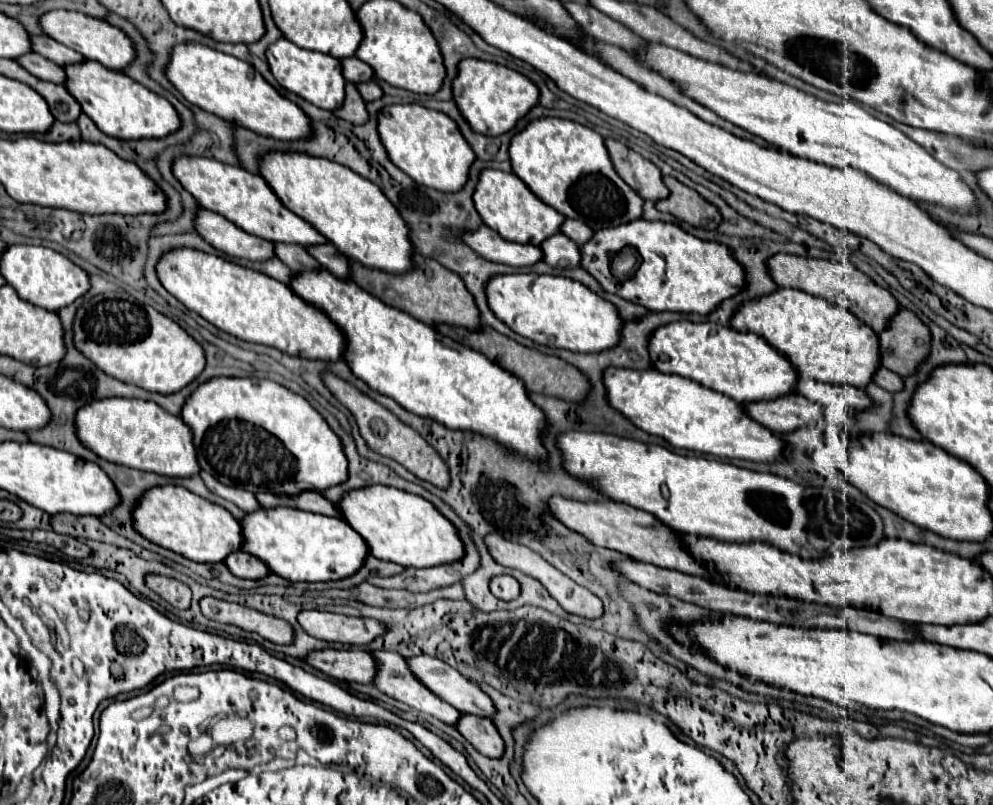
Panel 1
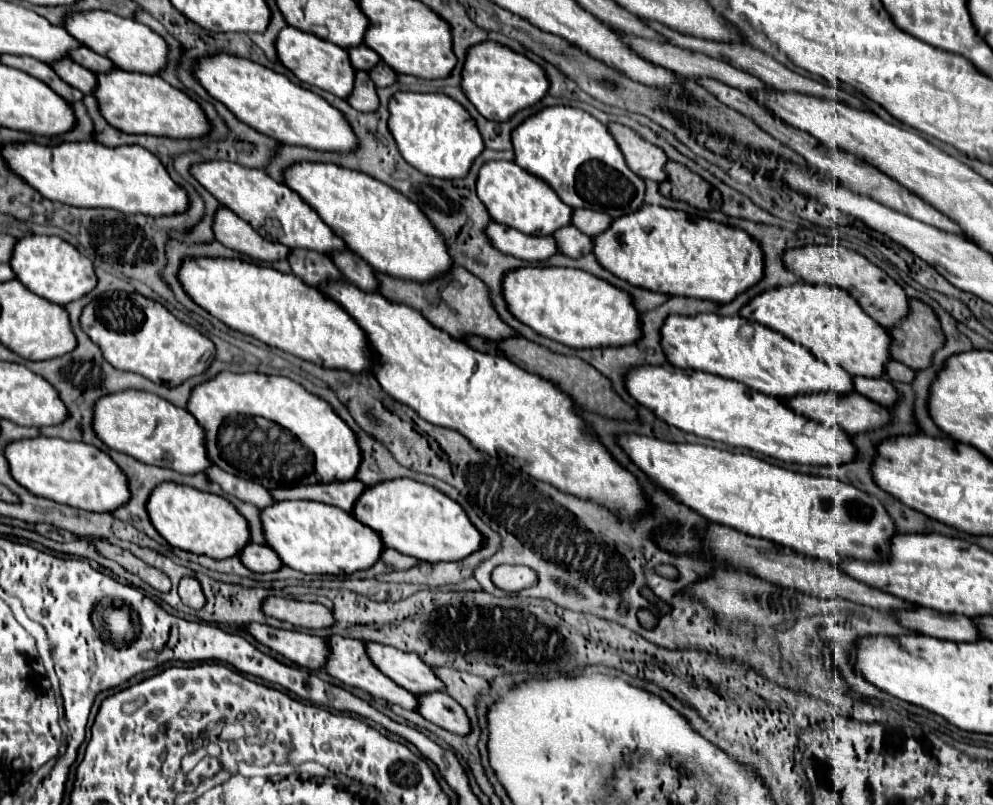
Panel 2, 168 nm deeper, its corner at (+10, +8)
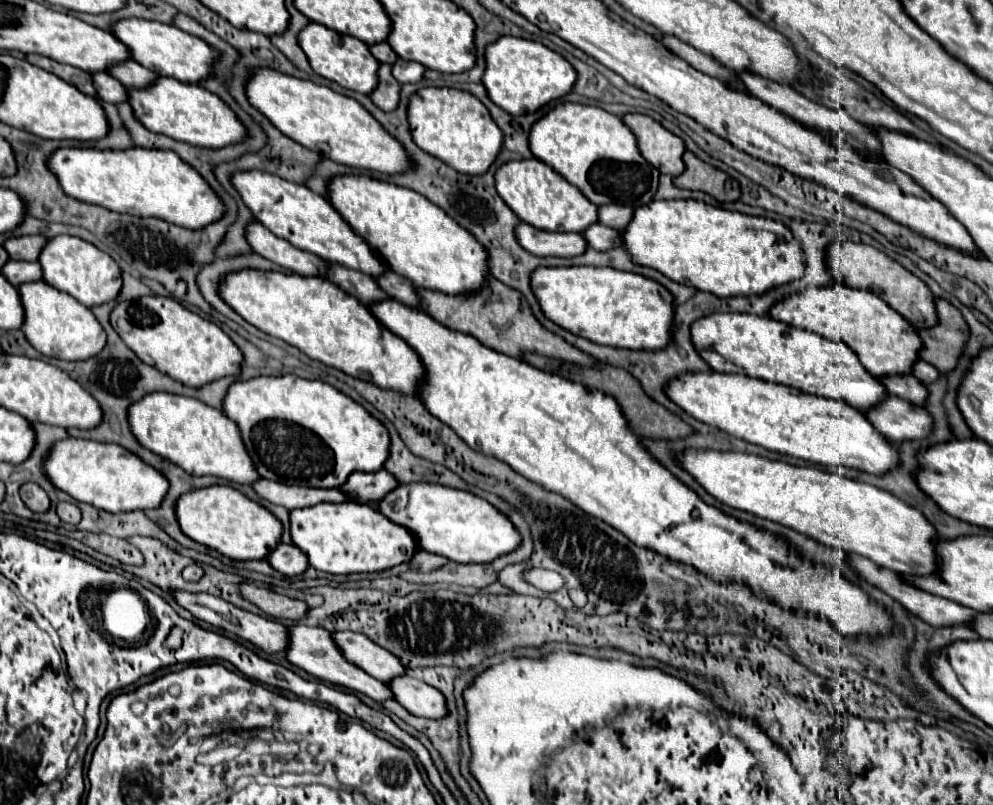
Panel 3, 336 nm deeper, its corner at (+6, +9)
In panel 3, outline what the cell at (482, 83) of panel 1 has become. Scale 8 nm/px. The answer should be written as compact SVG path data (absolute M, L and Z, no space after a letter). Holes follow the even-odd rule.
M504 35L486 49L486 71L482 83L490 93L490 99L510 115L532 113L542 105L560 99L572 91L576 77L576 69L562 55L538 41Z

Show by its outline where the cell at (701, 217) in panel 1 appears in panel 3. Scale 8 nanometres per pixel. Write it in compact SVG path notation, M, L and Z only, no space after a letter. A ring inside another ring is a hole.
M686 151L684 155L686 171L678 177L674 177L676 187L692 189L692 191L704 191L716 197L720 203L730 203L740 199L740 185L736 179L726 175L724 171L704 163L694 153Z

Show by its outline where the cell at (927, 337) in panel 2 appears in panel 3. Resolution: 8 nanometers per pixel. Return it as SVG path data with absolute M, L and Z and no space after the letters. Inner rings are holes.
M936 299L936 309L938 325L928 329L928 335L922 335L924 349L920 351L920 359L934 365L940 373L948 373L956 367L970 337L970 329L962 313L946 299Z

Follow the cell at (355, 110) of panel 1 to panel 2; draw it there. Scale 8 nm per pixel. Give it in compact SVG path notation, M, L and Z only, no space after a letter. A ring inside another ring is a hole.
M358 70L356 72L354 90L352 90L352 94L346 100L348 100L348 104L354 110L360 110L360 112L370 112L370 110L376 110L378 108L376 86L370 82L370 78L366 78L366 72L364 70Z

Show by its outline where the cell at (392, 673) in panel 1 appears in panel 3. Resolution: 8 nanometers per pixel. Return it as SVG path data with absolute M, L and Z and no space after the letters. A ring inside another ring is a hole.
M302 623L290 625L286 629L288 629L288 647L286 647L284 655L292 665L304 669L306 673L314 675L320 681L342 685L342 687L352 689L356 693L362 693L362 695L366 695L374 701L390 699L390 689L386 689L386 683L376 681L368 673L362 673L362 669L350 665L350 661L346 661L342 657L342 653L338 653L338 647L334 645L334 641L330 641L330 631L326 631L322 627L308 627L308 625L302 625Z

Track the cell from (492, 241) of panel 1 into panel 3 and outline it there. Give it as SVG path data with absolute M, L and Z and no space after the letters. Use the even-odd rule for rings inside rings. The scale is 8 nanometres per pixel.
M520 223L518 241L534 255L552 255L552 257L574 257L582 255L588 249L584 235L580 233L552 233L536 229L528 223Z

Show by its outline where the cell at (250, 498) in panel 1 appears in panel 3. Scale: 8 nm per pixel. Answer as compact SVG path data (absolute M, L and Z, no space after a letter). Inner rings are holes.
M260 479L252 485L256 493L264 499L268 499L274 505L284 505L286 509L302 509L312 507L318 503L344 503L350 501L350 495L346 495L340 487L334 489L314 489L314 487L300 487L300 485L284 485L270 479Z

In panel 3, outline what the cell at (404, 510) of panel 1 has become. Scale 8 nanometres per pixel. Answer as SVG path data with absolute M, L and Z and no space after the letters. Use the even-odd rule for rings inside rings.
M398 485L380 501L378 511L408 527L418 537L420 549L457 563L492 563L496 558L516 551L522 543L522 537L508 515L470 491L444 485Z

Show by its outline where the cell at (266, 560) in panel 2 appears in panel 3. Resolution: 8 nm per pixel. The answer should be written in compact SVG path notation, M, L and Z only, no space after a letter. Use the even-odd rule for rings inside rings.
M278 545L268 555L268 563L288 577L302 575L308 569L308 557L296 545Z

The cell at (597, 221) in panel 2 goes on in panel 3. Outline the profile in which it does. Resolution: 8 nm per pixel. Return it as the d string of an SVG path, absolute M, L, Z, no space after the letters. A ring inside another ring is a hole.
M602 205L598 221L614 229L624 229L634 217L634 209L628 205Z

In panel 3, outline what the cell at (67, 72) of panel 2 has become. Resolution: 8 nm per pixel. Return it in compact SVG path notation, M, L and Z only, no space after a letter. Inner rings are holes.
M96 73L94 75L94 85L98 91L98 97L106 103L124 103L128 101L128 89L114 79L110 73Z

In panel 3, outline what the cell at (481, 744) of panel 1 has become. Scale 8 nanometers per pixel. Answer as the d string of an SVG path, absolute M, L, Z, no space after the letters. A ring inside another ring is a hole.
M408 673L394 677L388 683L388 689L392 691L394 701L398 701L406 711L416 717L442 717L442 713L446 713L442 693Z

